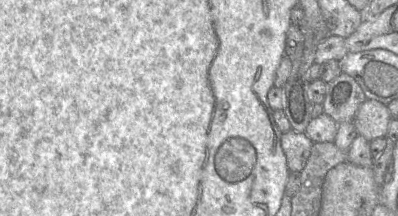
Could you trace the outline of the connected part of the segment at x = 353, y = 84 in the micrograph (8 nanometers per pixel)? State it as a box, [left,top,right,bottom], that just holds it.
[322,72,366,123]

